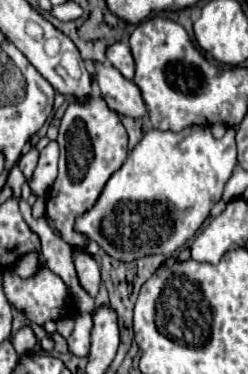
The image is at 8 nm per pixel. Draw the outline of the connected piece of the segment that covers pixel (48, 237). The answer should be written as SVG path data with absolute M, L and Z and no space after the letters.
M19 199L19 208L24 220L37 233L37 237L41 241L41 253L45 257L45 265L67 283L69 293L75 297L77 311L91 313L95 309L95 303L93 303L95 299L89 297L77 281L75 267L73 267L73 247L51 227L47 217L33 219L31 206L27 201Z

